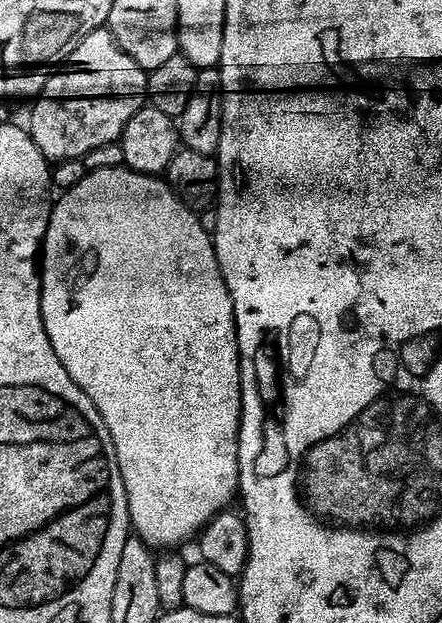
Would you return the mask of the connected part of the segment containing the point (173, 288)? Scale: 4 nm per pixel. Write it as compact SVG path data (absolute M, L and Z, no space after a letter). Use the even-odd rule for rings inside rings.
M125 167L116 169L91 169L86 172L84 179L80 179L80 183L76 183L76 187L65 190L61 196L62 198L60 198L59 201L57 198L57 200L53 202L46 234L42 240L42 251L40 254L42 322L44 323L44 331L52 343L52 351L60 359L64 371L68 371L68 375L81 387L84 391L84 395L88 395L88 399L92 399L96 411L100 411L100 415L108 427L108 435L114 444L116 459L118 460L118 466L120 467L120 475L124 479L124 491L126 492L126 498L128 499L128 511L130 512L130 523L133 532L155 550L166 551L171 547L178 547L176 545L180 544L181 541L188 540L190 536L193 538L195 534L205 529L210 523L210 518L214 517L217 513L223 512L223 510L229 506L226 504L228 504L230 500L235 500L238 491L238 421L242 418L242 388L240 387L240 375L238 374L238 340L236 339L234 308L232 307L230 292L224 283L224 275L218 266L211 234L206 232L201 226L201 216L199 216L191 206L187 205L185 201L181 201L165 180L159 179L157 176L149 173L137 173L136 170L127 169Z

